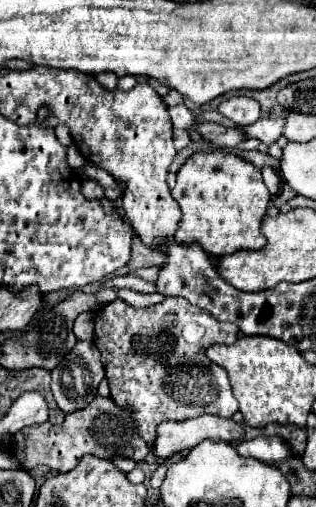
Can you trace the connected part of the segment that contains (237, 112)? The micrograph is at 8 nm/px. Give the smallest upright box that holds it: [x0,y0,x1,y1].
[217,97,261,125]

